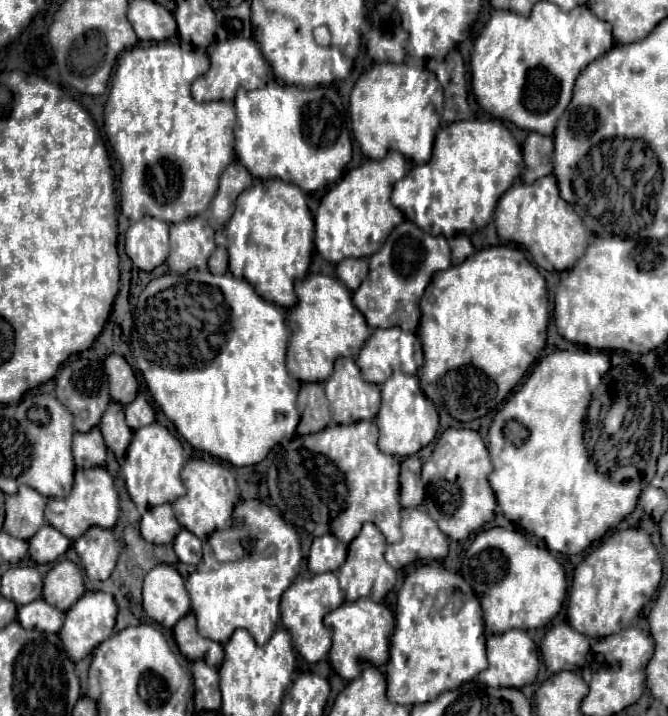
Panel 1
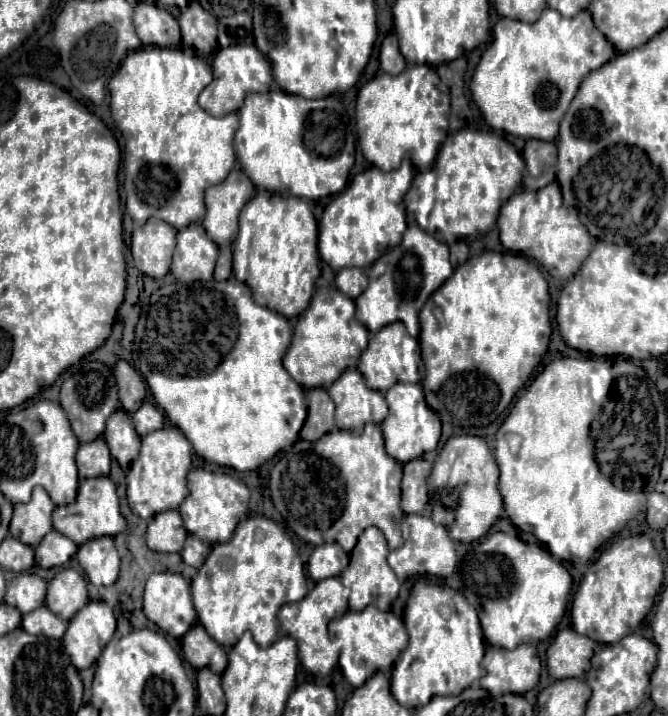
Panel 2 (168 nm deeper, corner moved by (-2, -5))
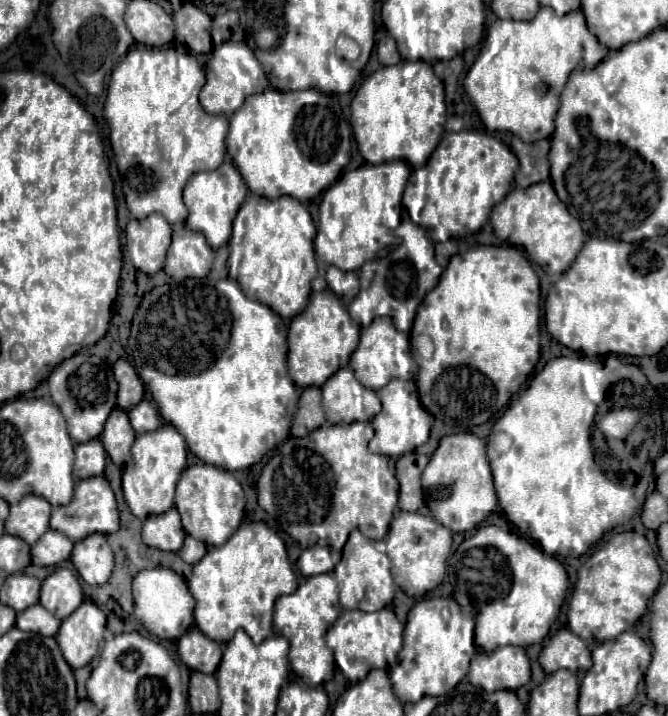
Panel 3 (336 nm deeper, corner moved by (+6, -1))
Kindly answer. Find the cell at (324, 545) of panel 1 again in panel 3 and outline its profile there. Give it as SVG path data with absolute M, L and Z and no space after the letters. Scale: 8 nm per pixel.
M315 544L307 550L297 560L297 566L303 576L317 576L325 572L333 572L333 566L341 559L341 553L332 551L331 548Z

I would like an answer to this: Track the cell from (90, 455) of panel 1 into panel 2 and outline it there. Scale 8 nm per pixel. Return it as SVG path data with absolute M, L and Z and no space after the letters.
M97 438L95 442L81 444L77 450L77 466L79 466L79 478L95 478L95 476L107 476L111 468L111 456L107 442L103 438Z

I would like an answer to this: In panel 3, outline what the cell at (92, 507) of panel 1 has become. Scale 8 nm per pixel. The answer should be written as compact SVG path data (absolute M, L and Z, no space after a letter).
M105 476L99 478L85 478L79 480L75 486L75 500L67 506L57 506L51 512L51 528L67 534L73 542L79 538L87 538L87 534L111 534L119 530L119 514L117 514L117 502L115 494L107 482Z

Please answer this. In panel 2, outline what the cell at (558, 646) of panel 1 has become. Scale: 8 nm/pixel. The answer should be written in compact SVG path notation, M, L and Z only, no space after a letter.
M571 628L559 630L555 640L551 642L551 646L547 648L547 670L549 670L549 676L553 680L563 680L563 678L571 678L571 676L581 678L589 670L589 660L593 656L593 648L595 648L595 642L591 638L581 636Z

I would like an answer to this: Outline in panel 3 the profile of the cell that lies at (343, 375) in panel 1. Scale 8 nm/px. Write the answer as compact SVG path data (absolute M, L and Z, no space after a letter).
M351 368L335 372L323 386L323 410L331 424L349 424L357 420L371 420L381 410L375 390L357 382Z

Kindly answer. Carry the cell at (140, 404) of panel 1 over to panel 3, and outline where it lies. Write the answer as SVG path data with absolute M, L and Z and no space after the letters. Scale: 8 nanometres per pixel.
M143 400L143 402L139 402L139 406L131 408L129 418L131 418L131 426L133 426L135 434L143 434L143 432L159 428L159 412L147 400Z

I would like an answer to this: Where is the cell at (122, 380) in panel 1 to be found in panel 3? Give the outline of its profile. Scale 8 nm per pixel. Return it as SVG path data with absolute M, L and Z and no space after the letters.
M117 360L113 364L113 374L119 384L117 390L117 406L121 410L131 410L143 398L143 382L127 360Z

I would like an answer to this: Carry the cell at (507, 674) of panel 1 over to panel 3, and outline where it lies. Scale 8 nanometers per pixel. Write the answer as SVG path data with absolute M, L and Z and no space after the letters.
M503 646L495 652L479 652L467 674L473 686L485 692L517 690L531 680L529 658L521 646Z

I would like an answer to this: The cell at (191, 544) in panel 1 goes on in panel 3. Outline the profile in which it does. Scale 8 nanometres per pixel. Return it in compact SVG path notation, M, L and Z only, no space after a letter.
M191 536L185 538L183 542L183 550L179 550L177 554L187 562L187 564L195 564L203 558L203 554L207 552L207 546L201 542L201 540L195 540Z

